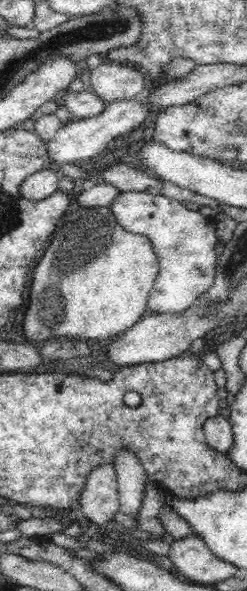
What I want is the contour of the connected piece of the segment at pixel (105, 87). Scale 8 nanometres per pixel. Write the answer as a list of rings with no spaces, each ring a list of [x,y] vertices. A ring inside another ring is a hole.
[[[103,61],[91,71],[89,86],[102,102],[127,101],[146,90],[145,75],[134,68]]]

